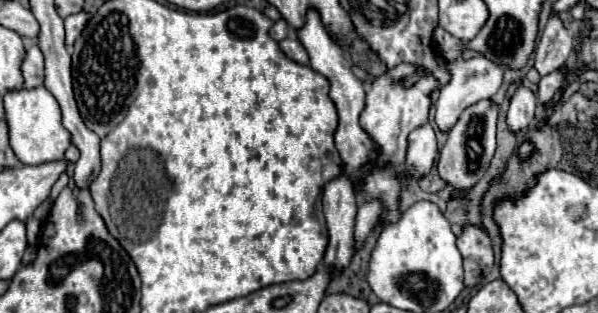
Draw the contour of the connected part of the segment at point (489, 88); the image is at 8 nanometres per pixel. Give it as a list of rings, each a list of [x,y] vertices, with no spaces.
[[[438,56],[438,62],[450,72],[450,82],[440,88],[440,98],[436,102],[436,124],[440,130],[450,130],[456,122],[456,118],[460,118],[460,114],[464,112],[464,108],[484,100],[484,98],[492,98],[498,88],[502,86],[502,78],[504,78],[504,68],[488,58],[474,56],[470,60],[456,60],[456,62],[448,62],[444,56]]]

